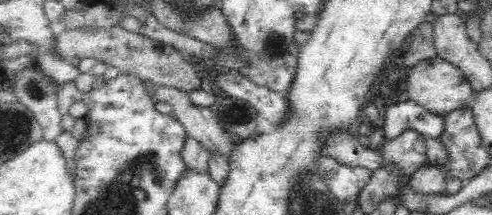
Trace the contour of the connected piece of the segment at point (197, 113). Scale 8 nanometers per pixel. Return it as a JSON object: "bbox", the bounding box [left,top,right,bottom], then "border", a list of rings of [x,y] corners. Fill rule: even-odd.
{"bbox":[145,84,237,157],"border":[[[145,84],[150,98],[170,103],[172,115],[181,122],[187,136],[198,139],[208,151],[217,150],[226,157],[230,156],[237,139],[224,130],[214,111],[208,106],[192,104],[188,93],[176,88]]]}

